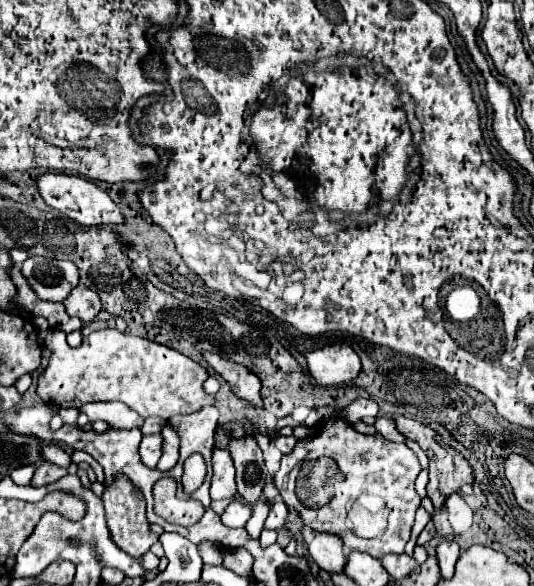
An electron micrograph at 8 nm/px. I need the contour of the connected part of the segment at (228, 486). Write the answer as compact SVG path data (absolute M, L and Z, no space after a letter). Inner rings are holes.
M214 448L212 464L211 499L221 500L240 497L236 491L235 467L230 452L227 449Z

